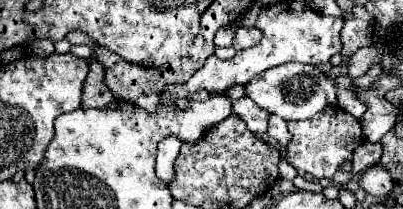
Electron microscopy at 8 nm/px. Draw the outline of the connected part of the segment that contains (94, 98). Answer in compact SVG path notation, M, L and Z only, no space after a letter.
M89 62L91 70L87 76L87 88L83 90L83 106L85 108L101 108L113 100L111 90L105 86L105 68L101 62Z

